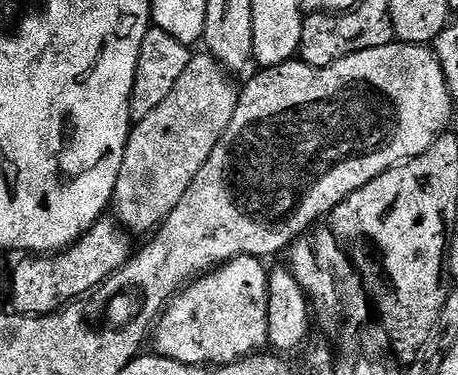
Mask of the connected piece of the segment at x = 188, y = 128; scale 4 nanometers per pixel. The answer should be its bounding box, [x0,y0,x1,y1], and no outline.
[114,52,240,231]

